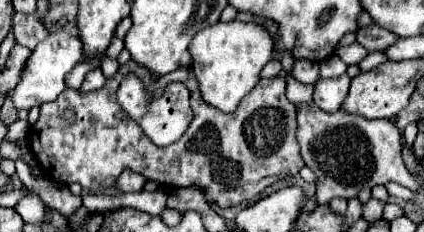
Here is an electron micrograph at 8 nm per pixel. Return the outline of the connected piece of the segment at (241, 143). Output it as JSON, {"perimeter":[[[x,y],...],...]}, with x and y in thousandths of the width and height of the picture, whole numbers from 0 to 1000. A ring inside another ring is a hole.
{"perimeter":[[[304,259],[300,276],[281,284],[267,336],[252,336],[243,379],[200,405],[158,379],[130,440],[101,448],[101,500],[83,543],[73,543],[68,569],[73,655],[97,707],[97,733],[106,707],[116,767],[149,802],[186,784],[200,819],[229,828],[271,802],[290,733],[314,733],[351,776],[380,784],[384,802],[394,793],[399,810],[460,793],[479,810],[493,871],[507,871],[517,897],[559,888],[611,845],[611,828],[639,802],[639,784],[705,750],[705,733],[719,716],[700,621],[700,466],[677,431],[672,379],[677,353],[667,336],[625,336],[583,422],[573,422],[554,483],[535,491],[474,422],[469,353],[446,284],[427,284],[413,310],[375,336],[356,336],[351,293],[333,276],[323,284],[323,267]],[[318,302],[337,319],[337,353],[370,371],[370,388],[384,388],[394,353],[436,353],[446,379],[455,526],[413,621],[389,638],[366,629],[337,578],[337,560],[309,509],[300,509],[300,491],[290,491],[276,440],[257,440],[257,414],[271,405],[281,336]],[[153,466],[177,474],[177,526],[163,543],[144,509]]]}

